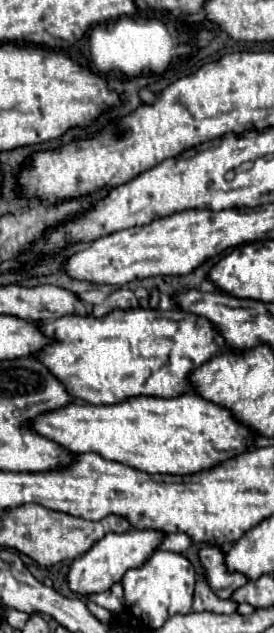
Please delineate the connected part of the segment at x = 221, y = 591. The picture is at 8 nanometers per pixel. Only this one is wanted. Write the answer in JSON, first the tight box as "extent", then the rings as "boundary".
{"extent":[198,544,248,598],"boundary":[[[216,544],[204,546],[204,548],[200,548],[198,556],[200,556],[200,564],[204,566],[206,582],[218,598],[230,598],[230,594],[236,588],[240,588],[248,582],[244,574],[228,572],[228,568],[224,566],[224,552],[220,546],[216,546]]]}

